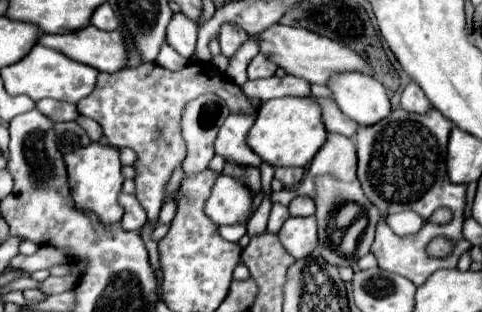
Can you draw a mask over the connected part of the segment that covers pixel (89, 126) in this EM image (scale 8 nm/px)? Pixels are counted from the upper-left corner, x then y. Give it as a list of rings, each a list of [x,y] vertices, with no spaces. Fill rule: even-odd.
[[[79,116],[75,122],[77,122],[85,132],[87,132],[87,136],[91,138],[91,142],[99,142],[99,140],[103,138],[103,130],[99,128],[97,122],[93,122],[93,120],[85,118],[85,116]]]

